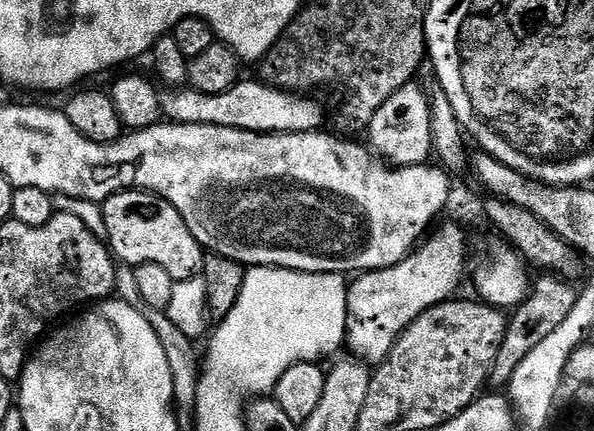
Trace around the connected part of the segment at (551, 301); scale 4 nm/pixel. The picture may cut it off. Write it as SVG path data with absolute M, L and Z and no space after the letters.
M543 273L539 276L541 277L536 283L534 280L527 298L514 308L510 316L501 349L497 353L495 362L489 367L489 383L490 386L491 383L495 386L492 388L506 388L517 365L521 365L521 361L529 357L529 353L533 353L533 349L537 349L537 345L541 345L541 341L545 341L545 337L549 337L549 333L553 333L553 329L557 329L557 325L561 325L561 321L565 321L565 317L569 317L569 313L573 310L576 288L571 288L572 284L566 278L560 278L554 273Z

